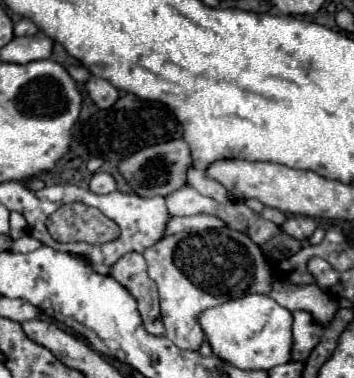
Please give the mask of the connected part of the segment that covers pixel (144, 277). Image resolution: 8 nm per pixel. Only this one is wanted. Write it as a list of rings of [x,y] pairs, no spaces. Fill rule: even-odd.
[[[127,253],[115,265],[111,265],[111,277],[119,281],[139,305],[139,313],[143,317],[143,325],[149,333],[163,335],[163,323],[159,313],[159,297],[153,279],[147,275],[147,261],[141,253]]]

